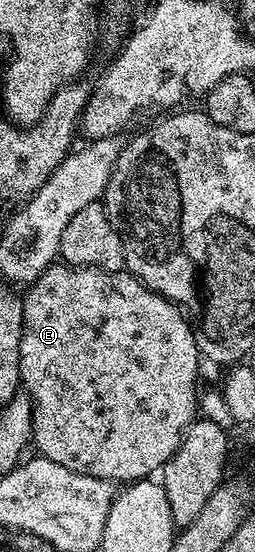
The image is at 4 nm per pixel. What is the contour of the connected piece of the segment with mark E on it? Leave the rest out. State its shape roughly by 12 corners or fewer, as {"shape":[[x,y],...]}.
{"shape":[[122,270],[22,298],[32,446],[157,475],[199,413],[191,319]]}

